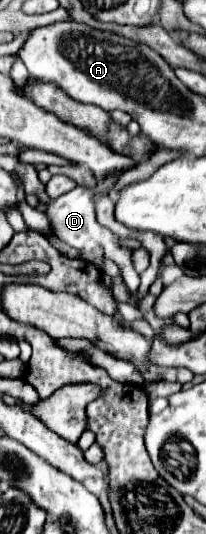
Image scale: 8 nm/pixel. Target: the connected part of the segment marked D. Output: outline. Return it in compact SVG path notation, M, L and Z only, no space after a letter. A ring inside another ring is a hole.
M111 176L111 178L105 180L105 184L103 184L101 188L95 188L95 190L87 190L87 188L83 188L83 186L77 186L77 188L73 188L71 192L67 192L67 194L55 198L49 206L45 206L43 212L45 212L45 216L49 218L53 232L55 232L63 242L67 242L69 246L81 250L81 252L83 252L83 260L93 262L93 260L95 260L97 256L101 256L101 252L103 252L105 258L113 260L113 262L119 266L119 270L121 270L121 274L123 274L123 282L127 284L127 288L129 288L131 292L137 292L137 288L139 288L139 274L135 272L133 262L131 262L133 250L129 250L129 248L117 244L113 232L111 232L109 228L103 228L101 224L97 224L97 220L95 220L93 194L99 192L99 190L107 192L107 190L113 186L113 182L115 182L115 178Z

